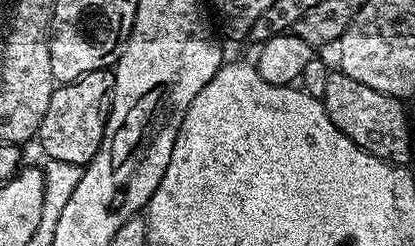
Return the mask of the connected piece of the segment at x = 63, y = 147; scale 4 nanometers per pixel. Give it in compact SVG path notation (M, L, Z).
M113 68L92 71L75 81L59 84L54 90L52 100L48 102L48 111L44 115L44 123L40 123L37 144L42 144L42 149L47 158L59 160L63 163L72 163L85 167L89 165L100 143L104 139L106 120L110 114L110 104L114 98L114 71Z

